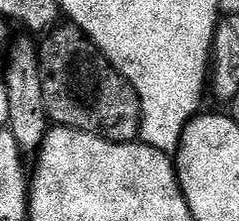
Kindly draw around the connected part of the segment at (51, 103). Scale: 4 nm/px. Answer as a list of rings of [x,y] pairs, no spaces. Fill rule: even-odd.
[[[74,25],[63,26],[46,32],[47,40],[38,44],[41,93],[45,95],[48,120],[60,127],[98,135],[111,143],[136,142],[143,114],[133,85],[129,85],[83,30]]]

